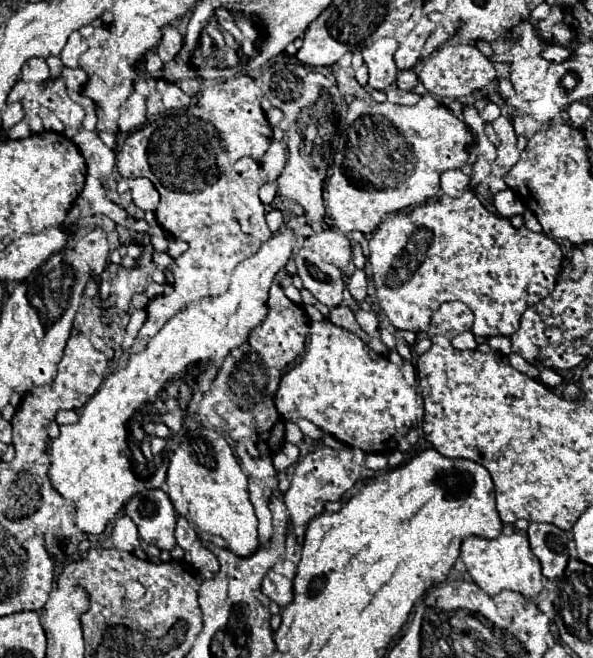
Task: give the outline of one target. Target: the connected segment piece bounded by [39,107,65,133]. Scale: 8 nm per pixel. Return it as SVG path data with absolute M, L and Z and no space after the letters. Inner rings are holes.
M41 107L39 117L42 119L46 131L54 130L56 133L64 131L65 127L62 122L60 122L60 119L53 112L50 112L48 108Z

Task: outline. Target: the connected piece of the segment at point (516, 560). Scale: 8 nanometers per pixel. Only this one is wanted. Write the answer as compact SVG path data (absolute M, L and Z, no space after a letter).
M520 532L500 534L492 540L470 536L462 542L462 560L464 560L466 570L470 572L472 580L490 596L496 596L502 590L512 590L526 598L532 598L544 586L540 564L534 558L534 554L530 552L526 536Z

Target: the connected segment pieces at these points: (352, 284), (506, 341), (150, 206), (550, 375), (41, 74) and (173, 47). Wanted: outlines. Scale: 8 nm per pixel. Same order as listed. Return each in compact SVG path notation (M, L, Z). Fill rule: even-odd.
M356 270L356 272L348 278L348 282L346 282L346 288L348 288L350 296L352 296L356 302L362 302L362 300L366 298L366 286L368 286L368 282L366 282L364 270Z
M493 336L488 338L488 344L492 348L492 352L506 354L508 356L512 353L510 338L504 336Z
M136 178L130 182L130 194L132 194L132 202L136 204L136 208L140 208L142 212L154 212L158 206L158 192L156 188L146 180L146 178Z
M544 368L544 370L540 372L538 380L550 388L562 384L562 376L559 373L554 372L554 370L550 370L550 368Z
M34 56L22 66L22 80L26 80L26 82L44 82L46 78L50 78L50 70L44 64L42 58Z
M174 26L162 28L160 38L156 42L156 54L160 56L162 62L168 62L174 56L174 52L180 48L180 40L182 40L182 36Z

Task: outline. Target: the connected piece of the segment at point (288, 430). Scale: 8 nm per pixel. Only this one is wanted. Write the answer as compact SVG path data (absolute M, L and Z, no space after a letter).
M286 420L286 422L284 422L284 440L286 440L286 442L296 444L300 438L302 438L302 432L298 430L298 426L296 426L294 422Z

